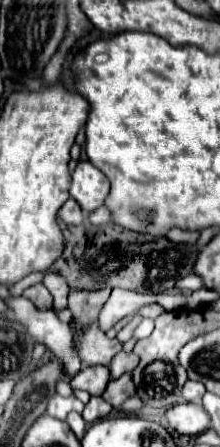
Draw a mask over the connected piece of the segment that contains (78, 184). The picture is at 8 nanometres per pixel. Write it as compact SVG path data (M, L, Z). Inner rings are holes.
M79 160L73 170L73 182L69 194L79 202L85 212L103 206L109 192L107 176L97 170L89 160Z

